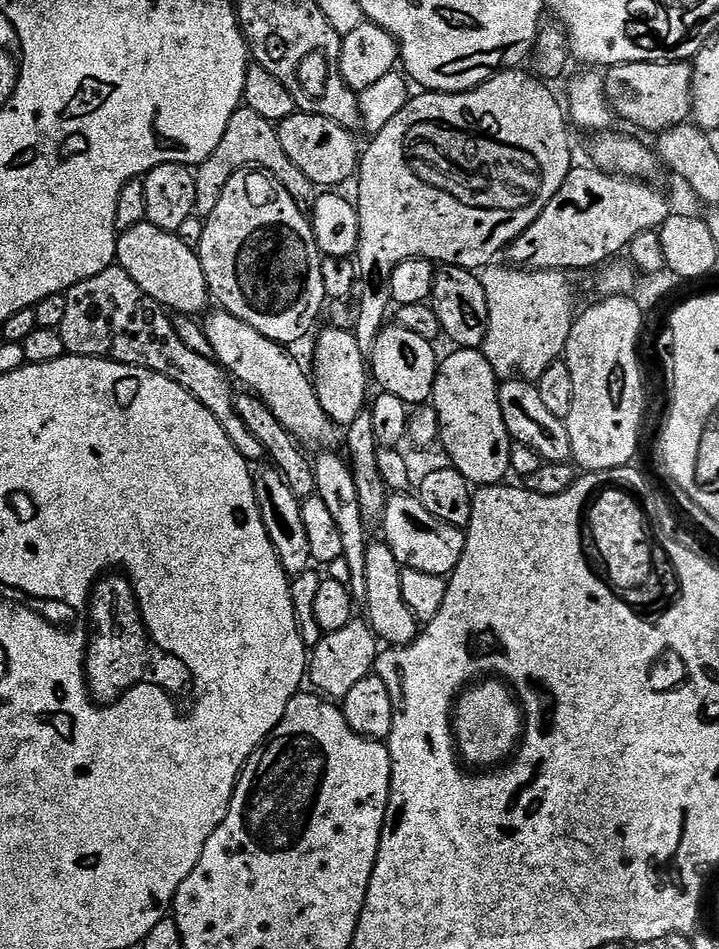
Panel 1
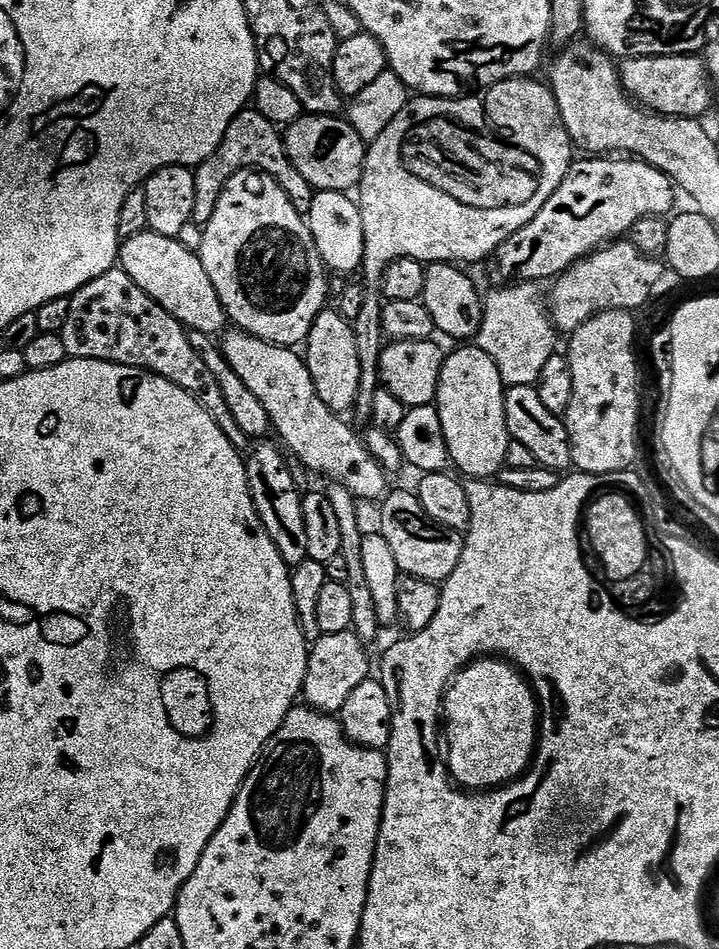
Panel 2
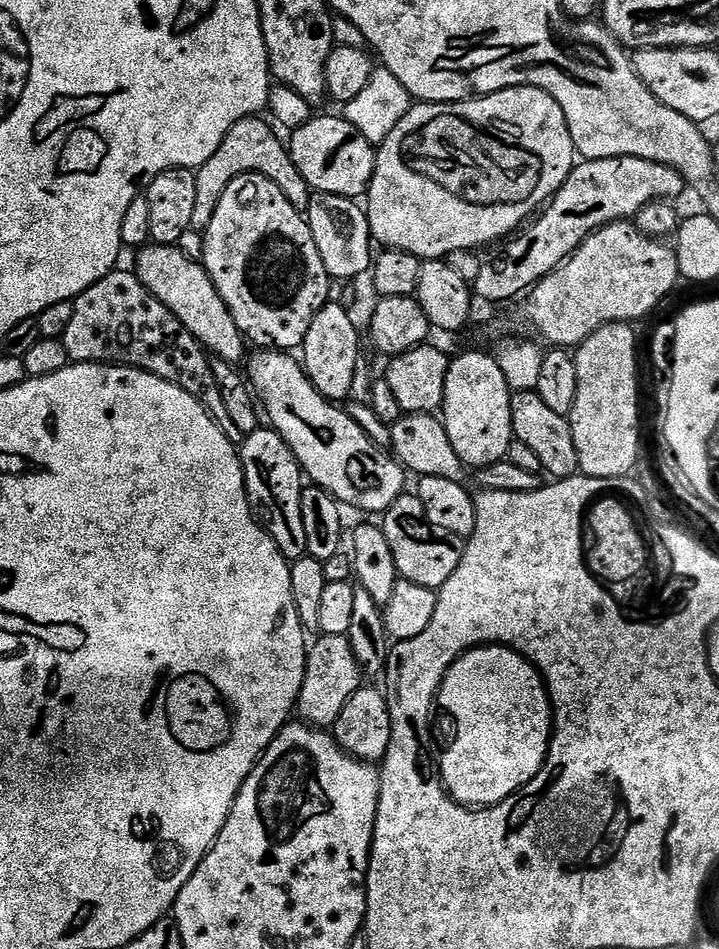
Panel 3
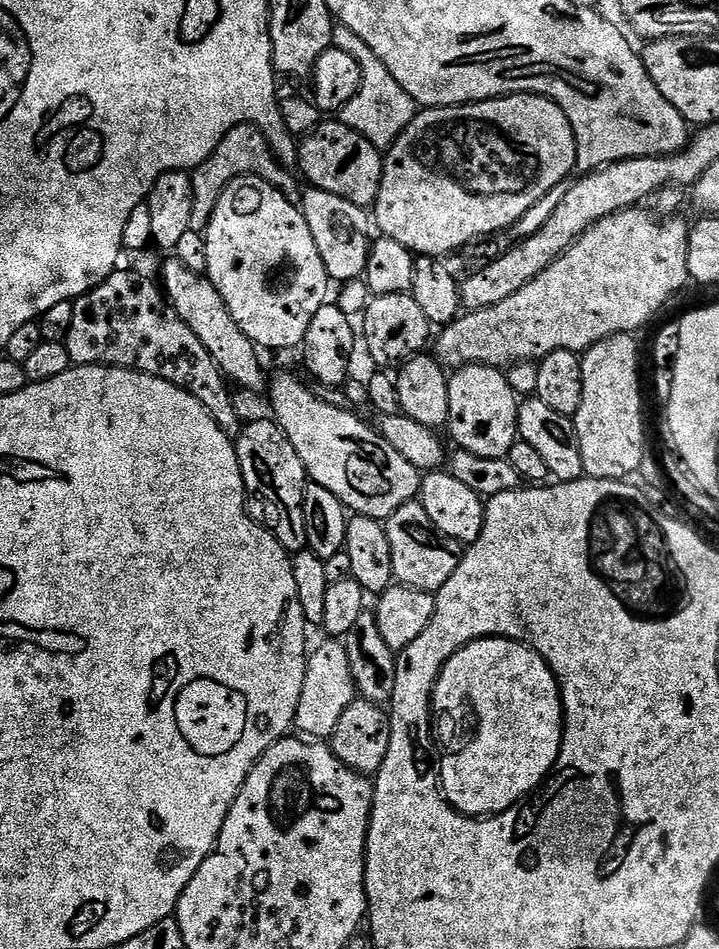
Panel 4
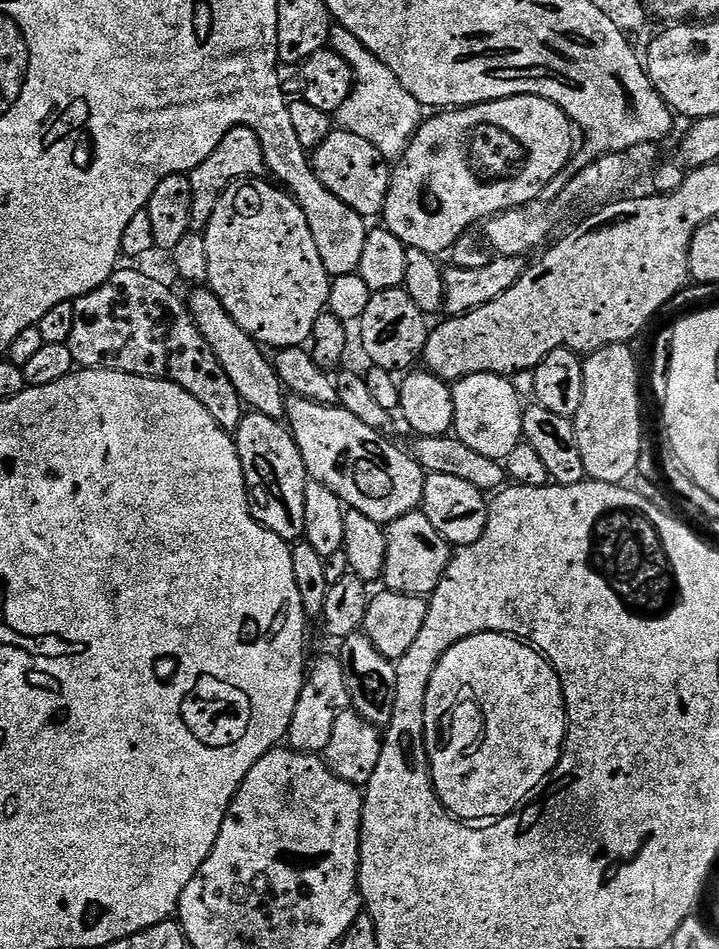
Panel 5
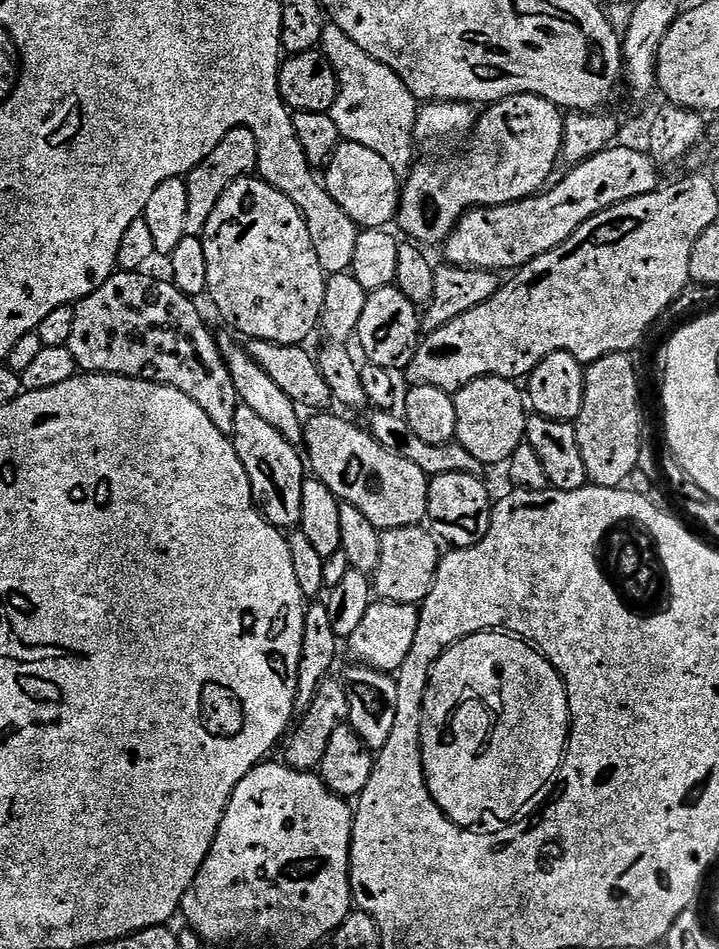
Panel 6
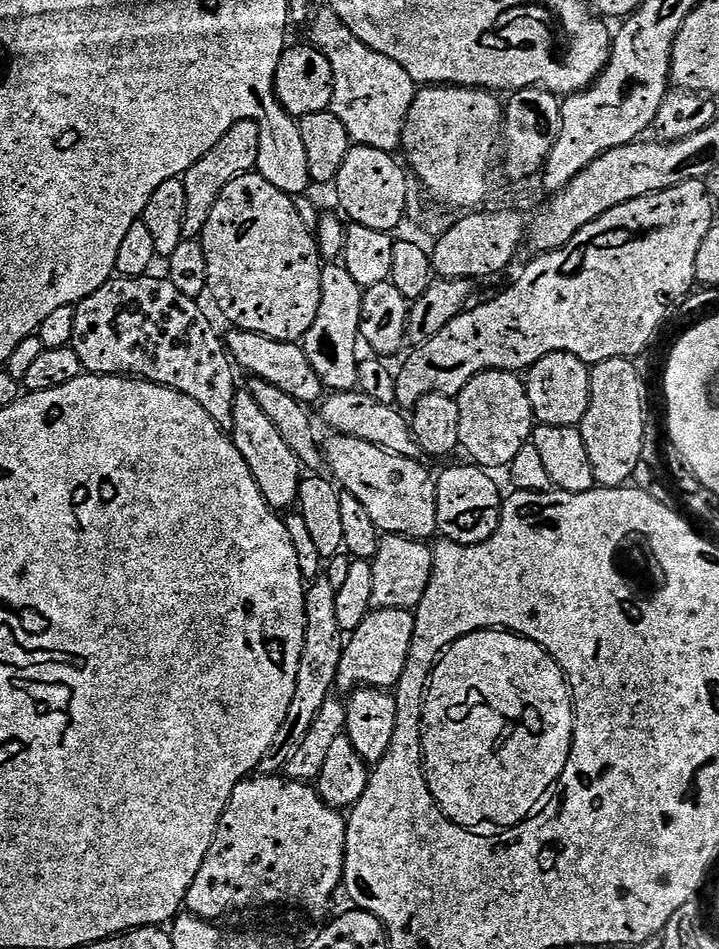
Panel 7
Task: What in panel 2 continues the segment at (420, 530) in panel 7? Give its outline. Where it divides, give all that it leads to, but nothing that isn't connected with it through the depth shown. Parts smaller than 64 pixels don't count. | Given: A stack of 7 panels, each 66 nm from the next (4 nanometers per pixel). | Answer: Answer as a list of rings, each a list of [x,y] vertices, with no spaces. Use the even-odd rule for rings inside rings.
[[[239,330],[225,331],[222,339],[224,339],[224,342],[222,340],[222,351],[226,362],[233,367],[235,374],[242,378],[247,389],[258,398],[259,402],[262,402],[262,406],[268,411],[269,422],[275,435],[280,435],[288,443],[289,449],[287,448],[287,451],[297,461],[300,461],[309,473],[325,472],[329,476],[327,478],[329,481],[338,483],[346,490],[350,490],[360,502],[376,499],[379,501],[389,491],[389,473],[385,472],[382,465],[368,452],[361,433],[356,433],[355,430],[357,431],[357,429],[351,423],[348,425],[344,421],[346,419],[343,415],[332,412],[327,408],[326,403],[319,398],[315,392],[310,370],[305,364],[305,357],[299,351],[292,348],[282,348],[279,344],[271,344],[258,339],[256,336],[251,336],[248,332]]]

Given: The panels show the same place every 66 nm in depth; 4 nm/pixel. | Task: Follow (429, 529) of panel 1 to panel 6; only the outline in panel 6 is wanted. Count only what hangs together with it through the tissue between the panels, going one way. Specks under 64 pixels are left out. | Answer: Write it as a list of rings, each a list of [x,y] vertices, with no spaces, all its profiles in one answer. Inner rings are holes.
[[[415,524],[389,528],[380,537],[382,558],[374,574],[374,592],[381,600],[421,605],[434,586],[438,574],[442,544],[427,527]]]

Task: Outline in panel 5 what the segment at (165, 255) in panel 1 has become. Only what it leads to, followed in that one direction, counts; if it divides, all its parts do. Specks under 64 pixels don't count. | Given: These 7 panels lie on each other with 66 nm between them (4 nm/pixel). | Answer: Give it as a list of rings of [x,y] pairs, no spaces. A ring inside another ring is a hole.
[[[200,286],[195,289],[196,292],[192,296],[192,301],[187,301],[186,307],[192,313],[192,320],[200,327],[202,338],[206,338],[206,342],[210,346],[210,350],[214,350],[214,354],[218,358],[218,362],[222,362],[222,370],[226,370],[226,378],[230,378],[230,382],[234,382],[234,390],[238,390],[241,401],[251,411],[266,414],[266,418],[274,418],[283,421],[286,416],[286,389],[279,374],[276,372],[276,365],[271,359],[264,357],[265,349],[252,339],[250,334],[246,334],[246,330],[242,330],[242,326],[238,326],[234,322],[234,318],[230,318],[230,314],[226,314],[226,310],[222,306],[222,302],[218,302],[218,298],[207,287]]]

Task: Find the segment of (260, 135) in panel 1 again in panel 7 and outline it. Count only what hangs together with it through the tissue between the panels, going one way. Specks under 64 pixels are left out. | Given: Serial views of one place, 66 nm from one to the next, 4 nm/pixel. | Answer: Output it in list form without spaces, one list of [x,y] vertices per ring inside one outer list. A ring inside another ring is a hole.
[[[243,120],[230,126],[230,130],[226,130],[222,142],[218,142],[218,146],[214,146],[214,150],[210,150],[202,158],[198,158],[198,162],[194,162],[194,166],[190,166],[190,170],[185,172],[182,177],[186,186],[185,240],[203,237],[204,227],[210,218],[210,210],[222,194],[222,190],[226,190],[226,186],[230,182],[234,182],[234,178],[255,173],[261,160],[260,127],[254,120]]]

